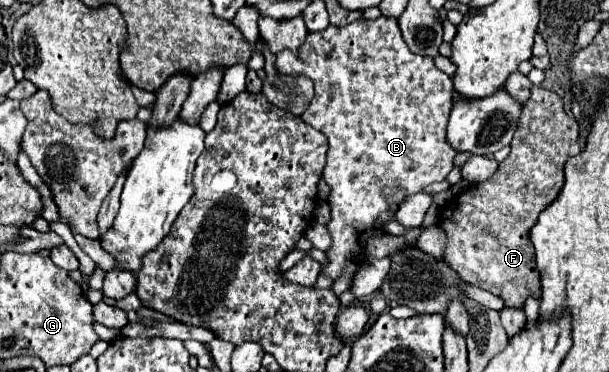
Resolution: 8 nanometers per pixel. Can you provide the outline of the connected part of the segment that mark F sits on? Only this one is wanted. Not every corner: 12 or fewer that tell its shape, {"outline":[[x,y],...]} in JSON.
{"outline":[[532,86],[510,154],[436,226],[464,282],[540,298],[530,230],[580,154],[578,122]]}

